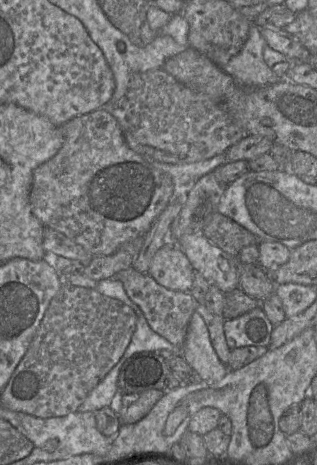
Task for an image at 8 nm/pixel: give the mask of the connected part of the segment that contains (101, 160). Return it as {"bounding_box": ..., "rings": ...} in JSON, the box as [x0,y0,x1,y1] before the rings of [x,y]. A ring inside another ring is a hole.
{"bounding_box":[29,109,174,256],"rings":[[[98,109],[90,113],[77,116],[60,128],[63,145],[60,150],[50,160],[37,167],[33,172],[32,183],[29,192],[29,202],[31,211],[45,228],[51,228],[66,235],[75,243],[81,245],[92,256],[111,255],[122,245],[144,235],[150,231],[152,225],[163,212],[174,191],[172,177],[155,168],[152,163],[146,160],[142,155],[133,151],[126,143],[121,126],[114,115],[106,109]]]}

